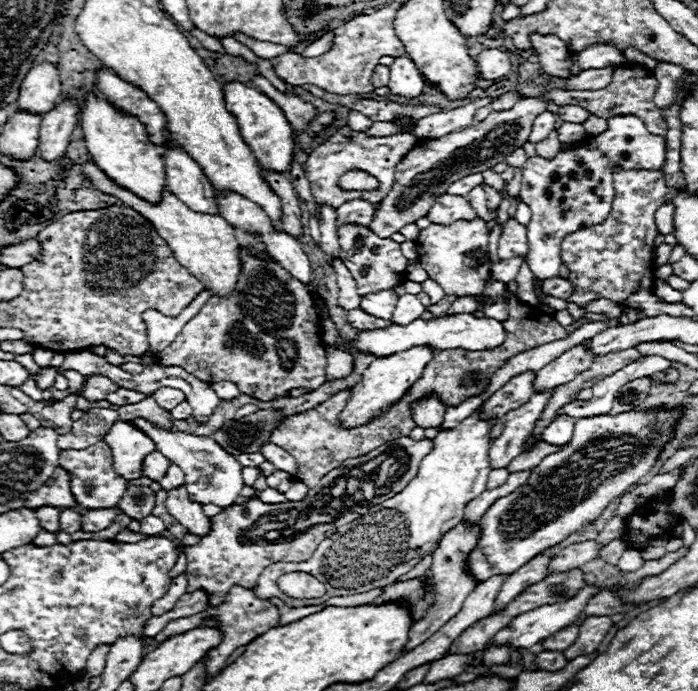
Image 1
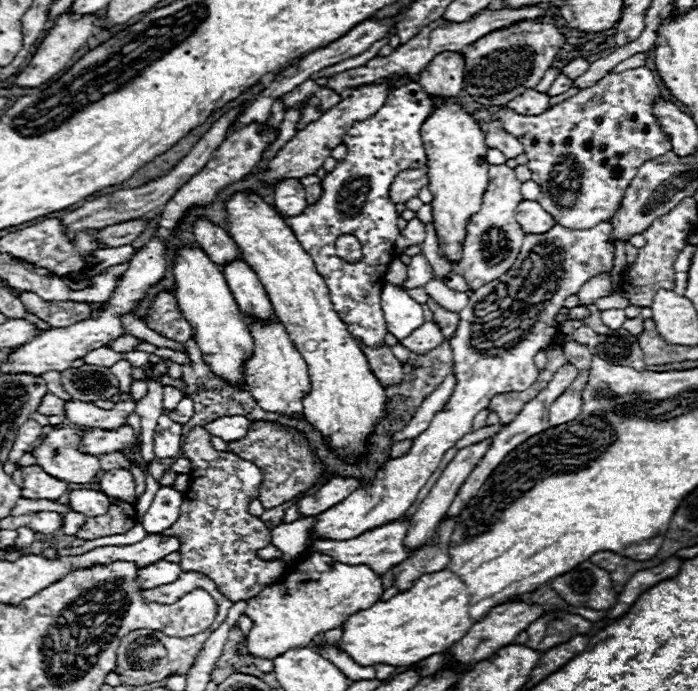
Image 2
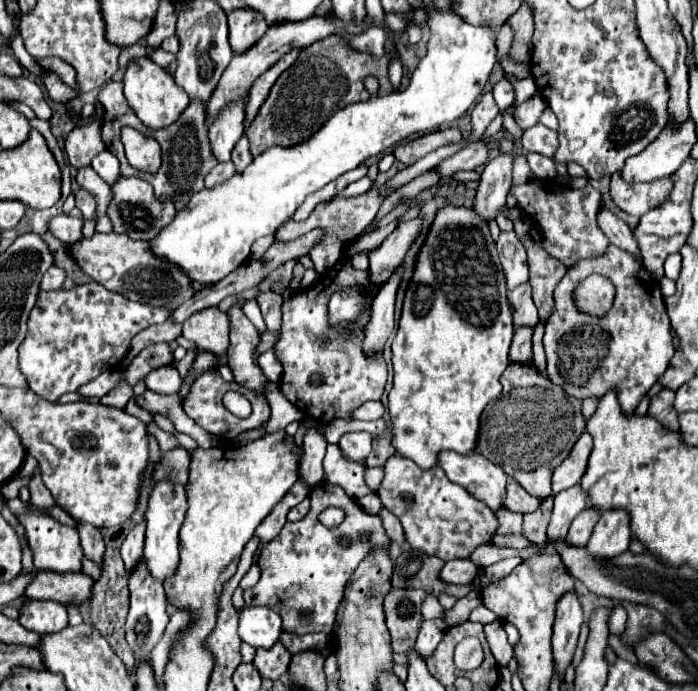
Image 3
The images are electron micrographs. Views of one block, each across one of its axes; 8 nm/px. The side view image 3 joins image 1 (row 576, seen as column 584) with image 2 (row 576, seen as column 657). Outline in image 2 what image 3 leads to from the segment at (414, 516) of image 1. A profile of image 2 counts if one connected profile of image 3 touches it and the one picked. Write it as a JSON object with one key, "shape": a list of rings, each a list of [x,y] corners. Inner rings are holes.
{"shape":[[[322,552],[304,554],[296,562],[288,564],[276,582],[268,584],[258,596],[248,600],[244,614],[252,620],[252,630],[238,652],[272,660],[290,648],[308,646],[312,638],[338,628],[350,614],[370,608],[382,594],[382,578],[370,566],[334,562]]]}

